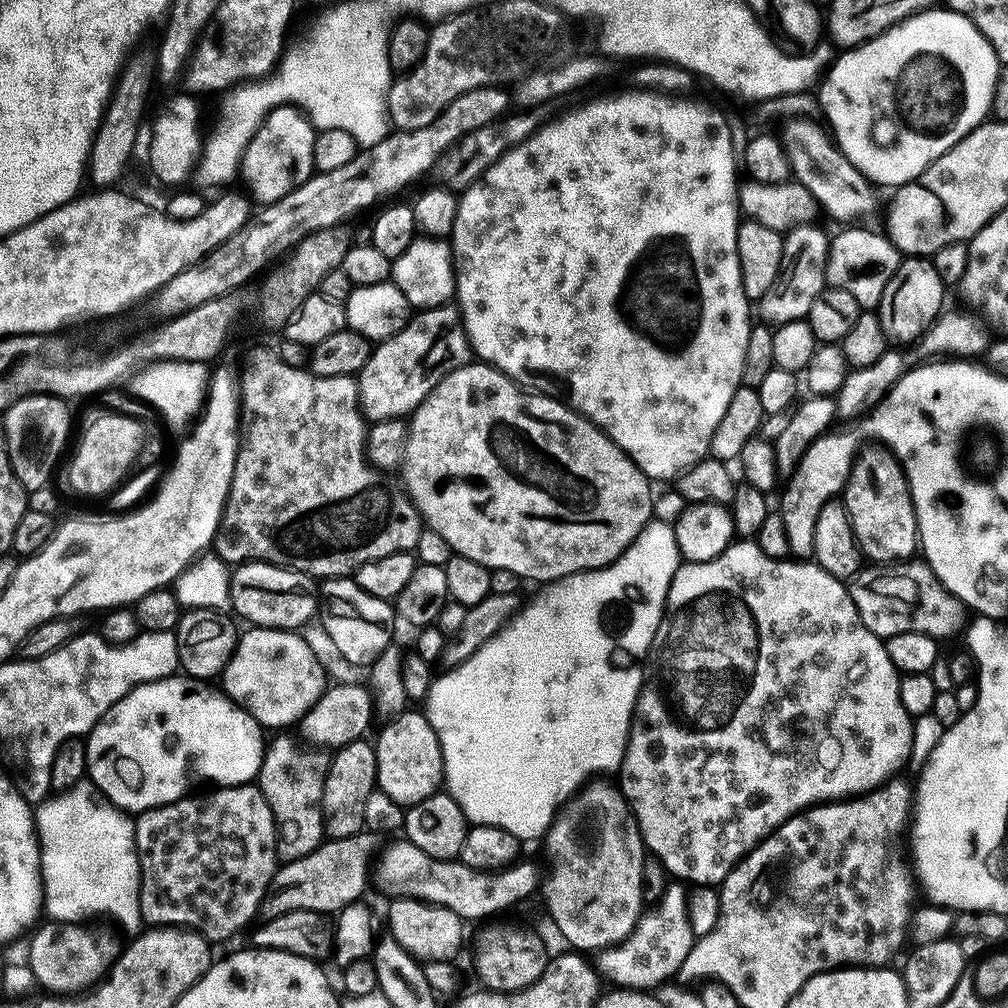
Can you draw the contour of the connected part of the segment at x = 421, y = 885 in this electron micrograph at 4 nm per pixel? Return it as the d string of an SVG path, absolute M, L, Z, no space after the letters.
M406 838L396 839L400 840L394 841L384 853L381 851L375 857L370 872L371 883L376 883L377 890L385 892L388 898L407 898L437 904L446 910L454 910L454 914L458 914L461 920L471 922L495 917L492 916L495 912L504 912L514 907L519 900L526 899L535 888L537 891L538 876L536 880L536 868L532 864L518 862L505 870L479 872L459 859L429 858Z

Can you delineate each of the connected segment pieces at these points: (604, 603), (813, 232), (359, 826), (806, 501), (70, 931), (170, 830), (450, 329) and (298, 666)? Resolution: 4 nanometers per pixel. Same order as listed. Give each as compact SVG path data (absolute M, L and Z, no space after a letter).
M655 518L648 521L648 525L641 530L636 536L636 541L631 544L622 555L616 559L613 564L608 564L604 568L593 568L590 572L575 572L569 576L563 576L560 580L553 580L545 583L544 588L532 601L525 603L523 607L516 612L514 616L504 625L500 631L494 633L491 638L485 642L484 645L479 648L473 656L466 662L462 662L456 668L445 671L444 676L438 677L438 675L431 681L428 687L426 695L426 703L428 702L428 708L426 707L426 715L428 721L431 722L433 730L438 734L438 742L442 746L442 754L444 755L444 779L446 781L446 791L449 796L452 796L457 802L458 806L463 810L465 816L473 825L485 824L486 826L494 826L495 828L501 828L506 830L510 834L514 834L516 839L521 842L527 842L527 840L539 841L543 837L544 833L548 831L549 825L552 824L552 818L556 814L556 809L573 795L591 777L593 774L608 774L608 771L619 769L622 758L624 757L624 751L628 745L628 734L632 726L632 718L636 710L636 700L640 697L640 687L644 685L644 677L646 675L645 660L648 651L652 648L654 642L654 634L658 630L658 626L662 622L664 617L664 603L668 597L668 591L670 590L670 582L674 578L674 574L682 563L682 557L680 554L680 547L676 544L676 529L671 523L666 521L660 521Z
M803 224L800 228L793 228L784 236L784 249L782 250L782 266L774 286L762 294L758 301L760 316L765 325L779 326L786 322L803 320L808 315L810 306L820 297L826 287L824 271L828 261L829 233L816 228L812 224Z
M361 738L335 749L324 783L324 834L327 839L350 838L364 828L366 798L377 791L376 749Z
M830 434L819 436L806 450L798 466L787 477L784 497L780 500L778 514L786 522L788 551L793 557L808 558L814 550L814 526L818 514L828 501L835 500L843 493L844 483L848 481L848 471L852 468L854 451L852 440L848 436L832 438Z
M66 924L61 928L55 938L48 927L42 927L30 942L26 960L35 981L52 991L49 993L80 994L95 987L108 974L122 951L122 943L108 928L92 930L86 924Z
M255 783L229 784L216 786L205 796L189 794L183 800L176 800L172 804L163 804L157 808L148 808L135 817L136 826L136 853L140 863L140 914L143 923L148 926L183 926L189 930L195 930L209 942L215 940L228 940L235 932L240 931L248 924L248 919L259 909L268 889L268 883L272 881L272 875L276 872L278 861L276 859L276 823L274 814L262 794L262 790Z
M445 306L417 311L398 334L394 334L388 340L379 341L370 354L370 362L362 366L358 374L358 407L363 419L375 422L407 417L416 411L416 407L432 393L434 386L442 382L442 378L446 378L454 370L463 368L473 356L472 346L464 333L464 325L455 307Z
M252 626L243 631L222 673L223 680L228 698L247 709L267 729L284 728L303 720L326 691L324 668L315 650L295 631L276 628Z

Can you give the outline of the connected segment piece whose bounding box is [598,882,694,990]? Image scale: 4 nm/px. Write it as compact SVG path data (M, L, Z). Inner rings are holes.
M676 882L669 883L664 895L643 913L624 940L605 948L599 953L601 977L613 980L613 985L621 988L655 989L655 984L675 977L680 971L686 954L690 954L694 943L692 927L688 921L688 906L685 889ZM604 975L604 976L603 976Z

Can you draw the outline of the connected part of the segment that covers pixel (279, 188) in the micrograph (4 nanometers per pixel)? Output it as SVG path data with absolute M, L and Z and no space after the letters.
M276 108L265 116L260 128L244 147L238 169L239 179L248 187L247 195L260 204L276 204L287 201L296 187L307 185L314 175L314 138L317 129L299 108Z

